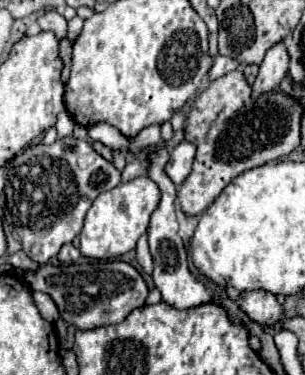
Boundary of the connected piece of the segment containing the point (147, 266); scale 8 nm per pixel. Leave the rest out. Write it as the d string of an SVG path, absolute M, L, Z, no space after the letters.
M147 233L139 238L136 246L135 251L138 263L142 266L142 270L144 270L146 274L151 275L153 270L153 259L149 252Z

